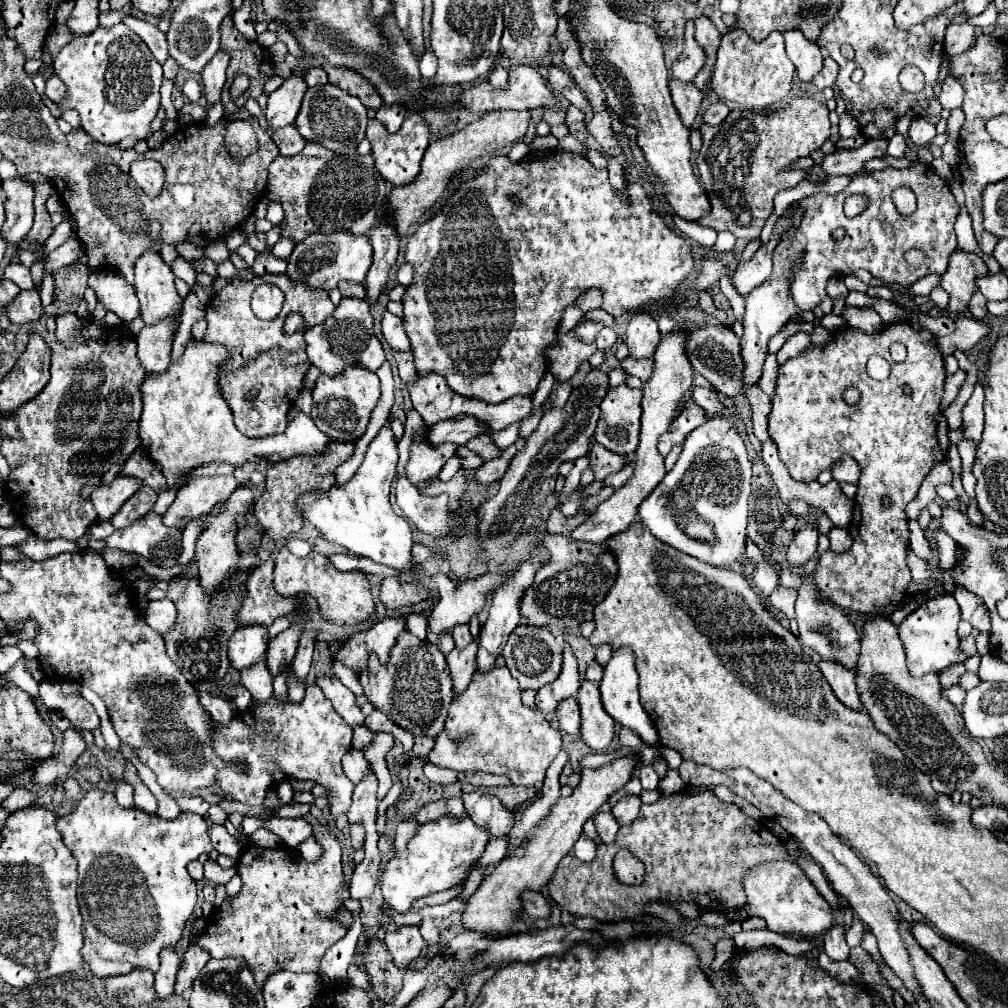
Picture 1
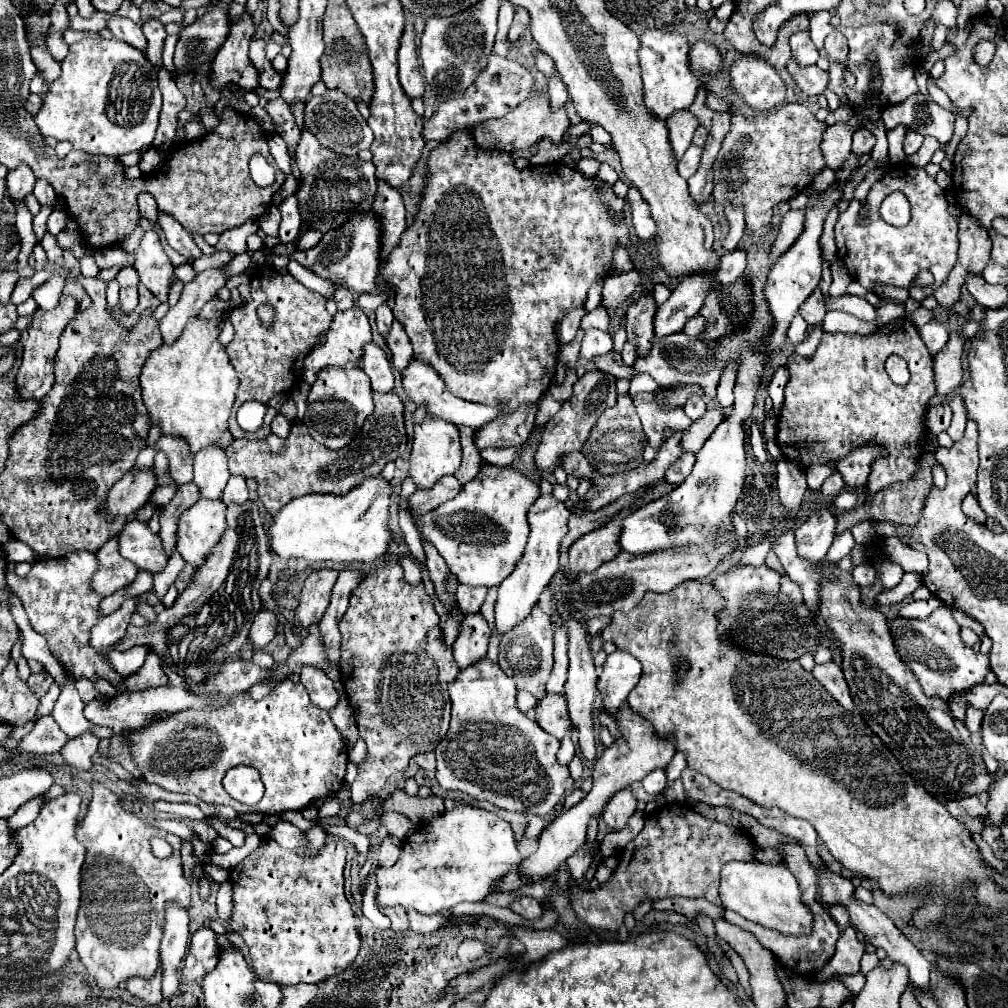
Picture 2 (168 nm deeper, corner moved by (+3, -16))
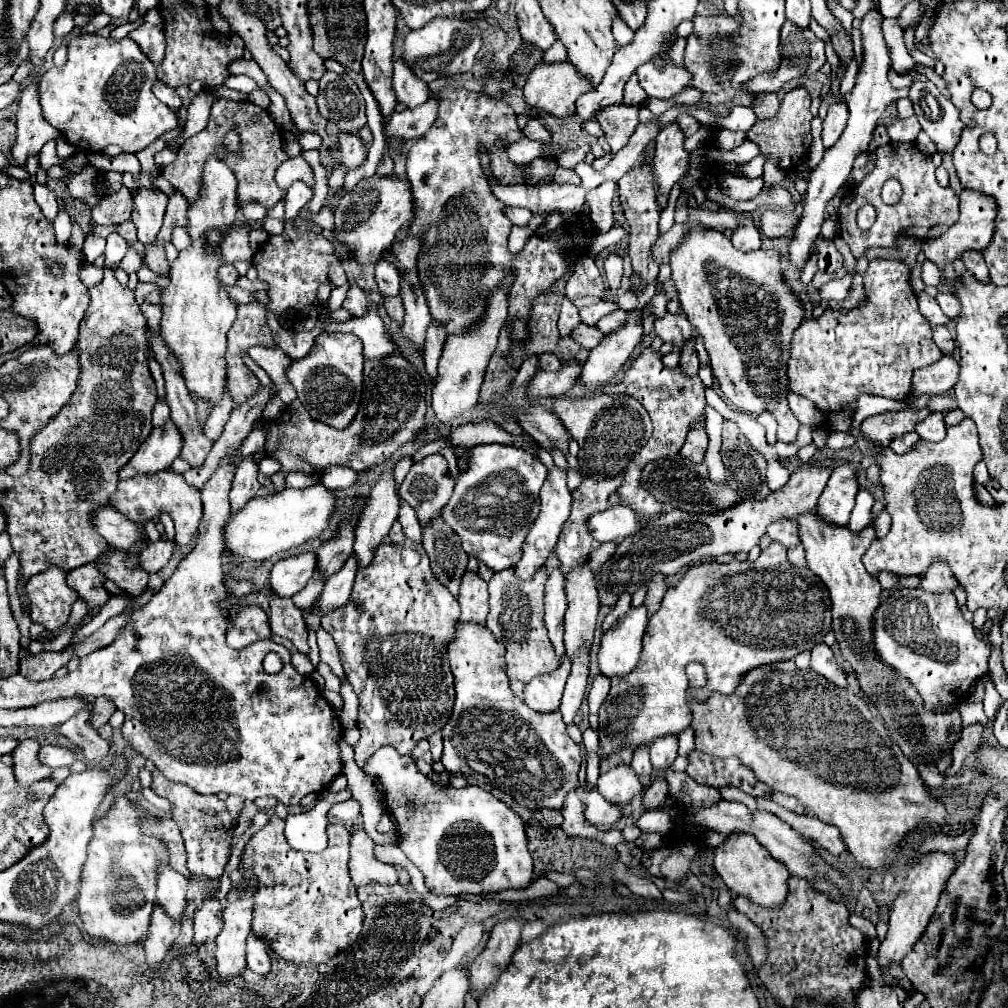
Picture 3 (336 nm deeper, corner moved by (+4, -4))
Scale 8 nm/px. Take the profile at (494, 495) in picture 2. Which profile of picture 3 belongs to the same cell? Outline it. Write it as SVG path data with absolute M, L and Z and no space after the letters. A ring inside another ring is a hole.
M480 444L468 452L468 468L458 476L450 502L442 508L442 520L460 536L468 556L500 572L522 556L522 540L534 516L538 516L538 492L546 478L542 462L524 450L504 444Z

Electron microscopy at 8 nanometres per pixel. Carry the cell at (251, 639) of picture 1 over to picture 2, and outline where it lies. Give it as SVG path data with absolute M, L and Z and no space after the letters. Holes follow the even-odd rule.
M267 608L257 612L253 626L251 626L251 632L249 632L249 638L251 638L251 644L253 644L255 650L265 648L273 640L277 624L279 624L279 620L277 620L275 612L271 612Z

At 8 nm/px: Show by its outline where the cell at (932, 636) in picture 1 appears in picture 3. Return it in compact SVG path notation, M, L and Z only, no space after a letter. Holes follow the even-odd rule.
M920 588L892 590L888 600L878 606L878 612L874 616L874 646L878 648L878 656L882 656L886 664L896 668L900 676L906 676L914 684L914 688L918 688L926 708L964 702L970 694L972 682L988 674L990 644L974 636L974 626L962 616L952 592L930 596Z

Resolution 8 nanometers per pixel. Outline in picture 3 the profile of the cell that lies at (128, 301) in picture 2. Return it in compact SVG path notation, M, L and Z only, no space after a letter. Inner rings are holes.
M132 248L128 250L128 254L122 258L122 262L118 264L118 268L122 268L122 270L126 270L128 274L134 274L134 272L138 272L138 268L142 266L142 256L138 256Z

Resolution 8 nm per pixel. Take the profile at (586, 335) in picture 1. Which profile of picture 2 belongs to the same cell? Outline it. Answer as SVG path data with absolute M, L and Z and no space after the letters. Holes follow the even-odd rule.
M599 306L599 308L595 308L593 312L585 314L583 320L581 320L581 328L583 328L583 330L587 330L587 328L607 330L609 326L611 326L611 316L609 316L609 312L607 312L603 306Z

